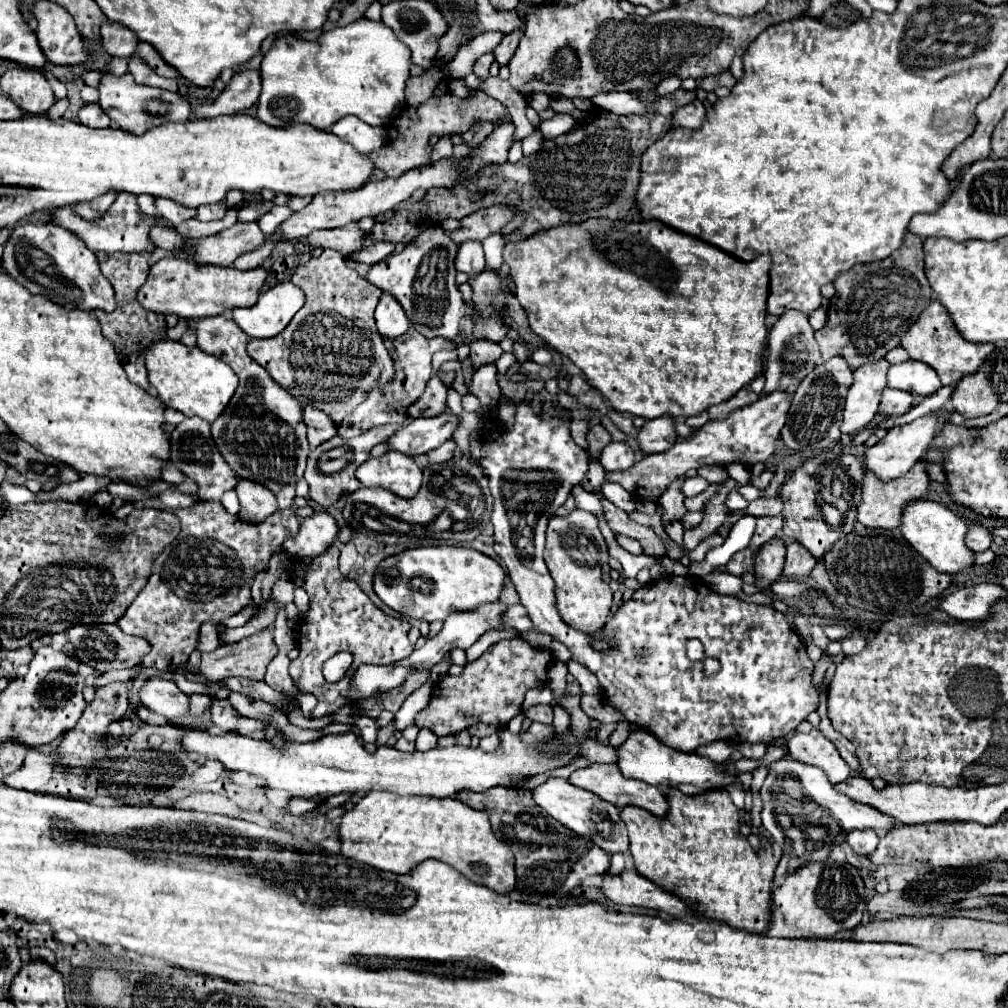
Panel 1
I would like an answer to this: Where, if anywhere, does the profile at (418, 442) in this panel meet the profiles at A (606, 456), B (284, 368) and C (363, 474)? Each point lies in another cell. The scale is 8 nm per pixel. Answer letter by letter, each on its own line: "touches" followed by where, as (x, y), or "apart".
A: apart
B: apart
C: touches (402, 452)

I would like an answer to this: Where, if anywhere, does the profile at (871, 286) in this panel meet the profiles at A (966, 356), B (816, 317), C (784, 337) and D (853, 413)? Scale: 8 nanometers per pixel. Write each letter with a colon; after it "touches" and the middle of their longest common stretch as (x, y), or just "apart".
A: touches (916, 320)
B: touches (826, 320)
C: touches (818, 345)
D: touches (868, 362)

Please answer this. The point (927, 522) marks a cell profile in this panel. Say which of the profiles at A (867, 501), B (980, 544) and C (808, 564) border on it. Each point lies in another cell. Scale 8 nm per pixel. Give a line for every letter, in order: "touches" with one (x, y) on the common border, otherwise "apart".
A: touches (907, 505)
B: touches (965, 541)
C: apart

